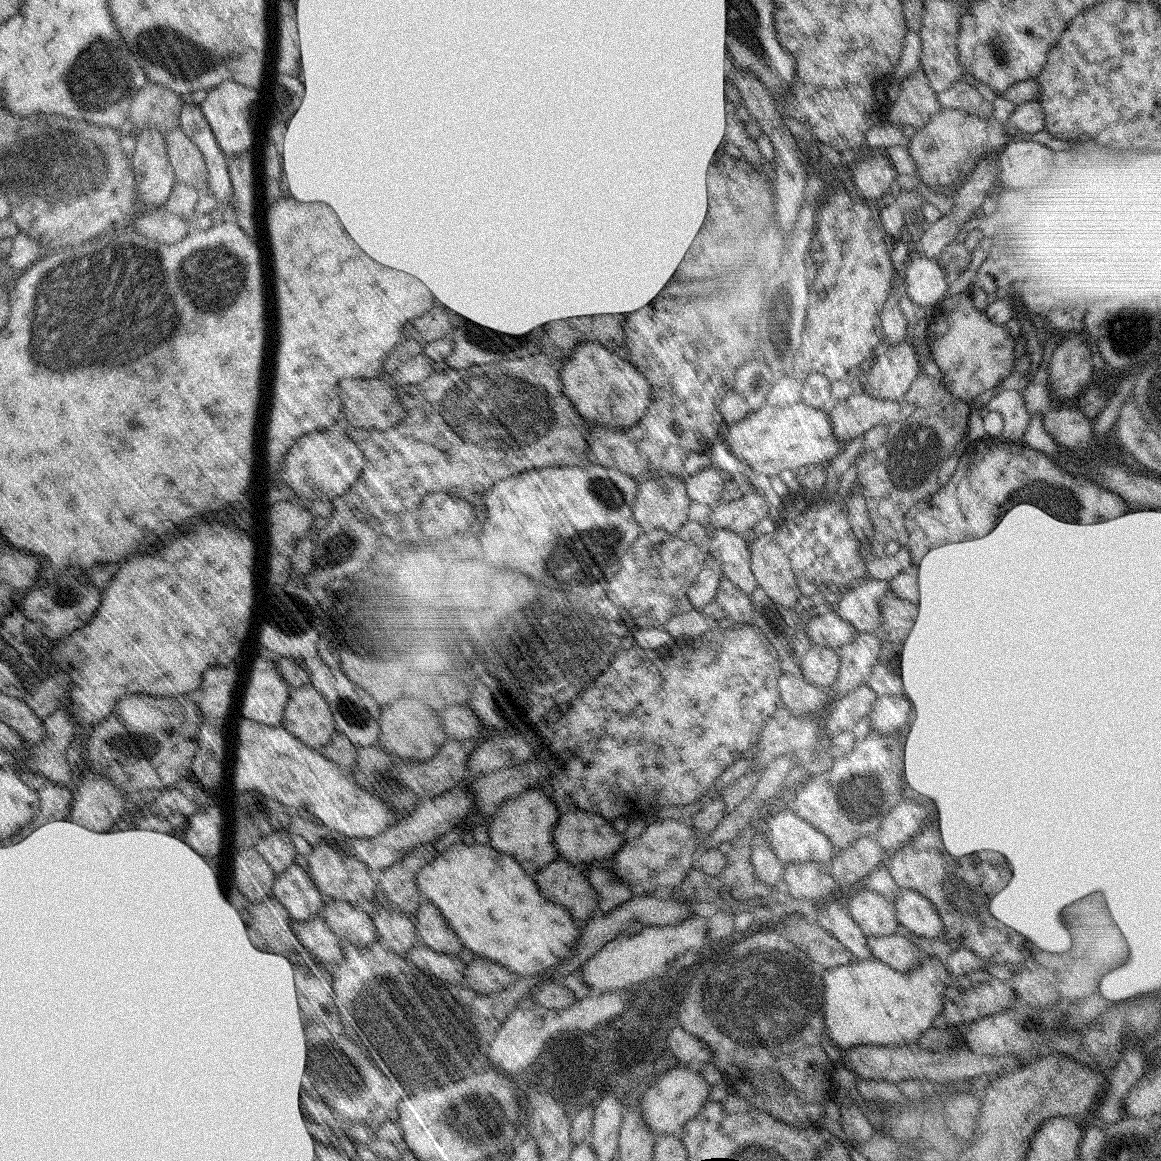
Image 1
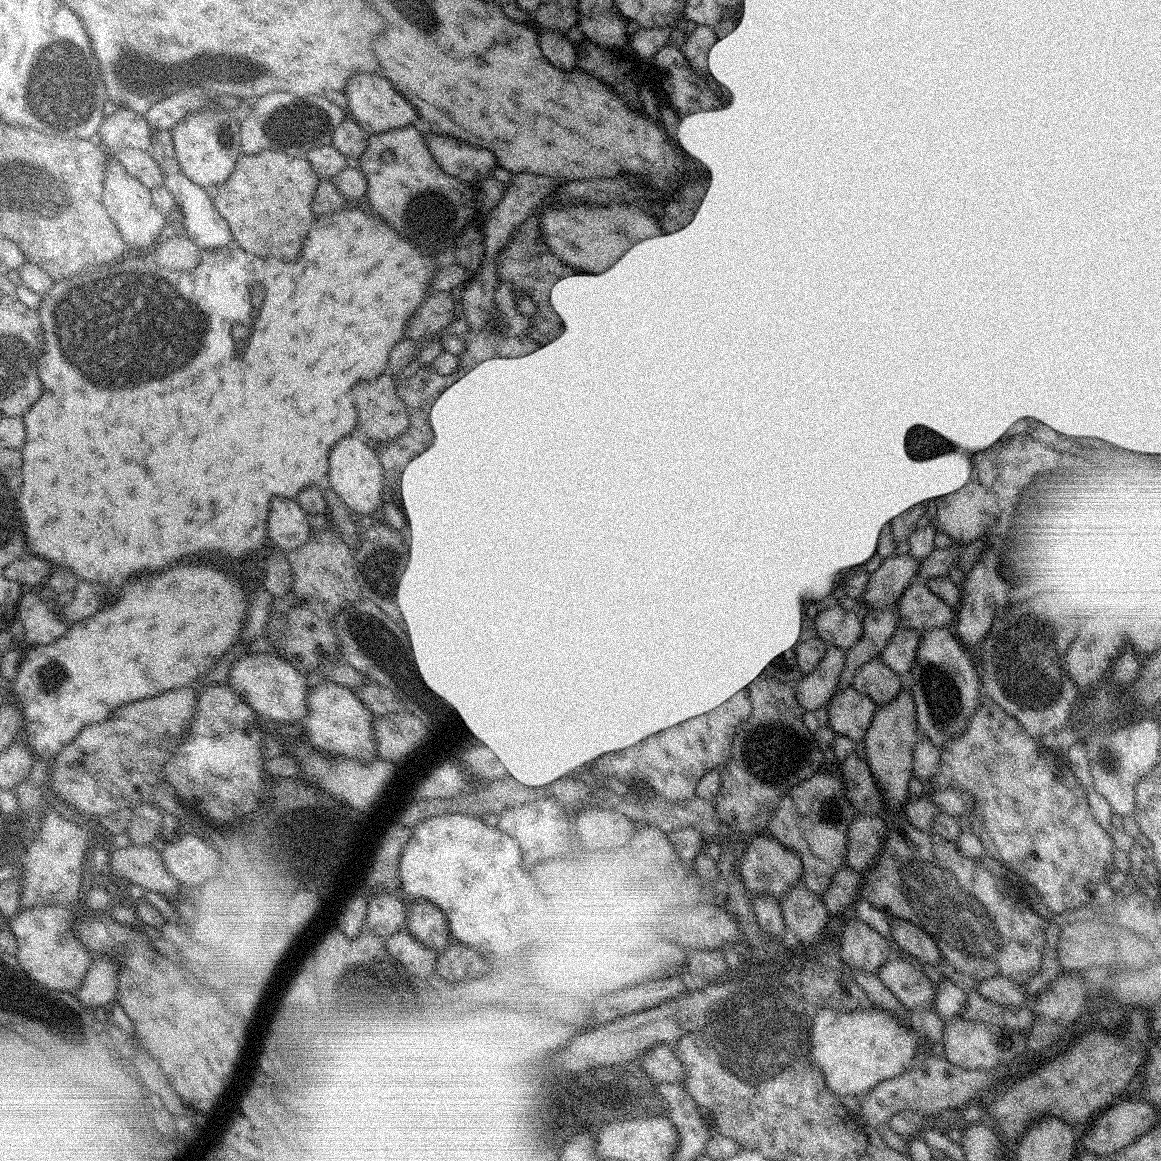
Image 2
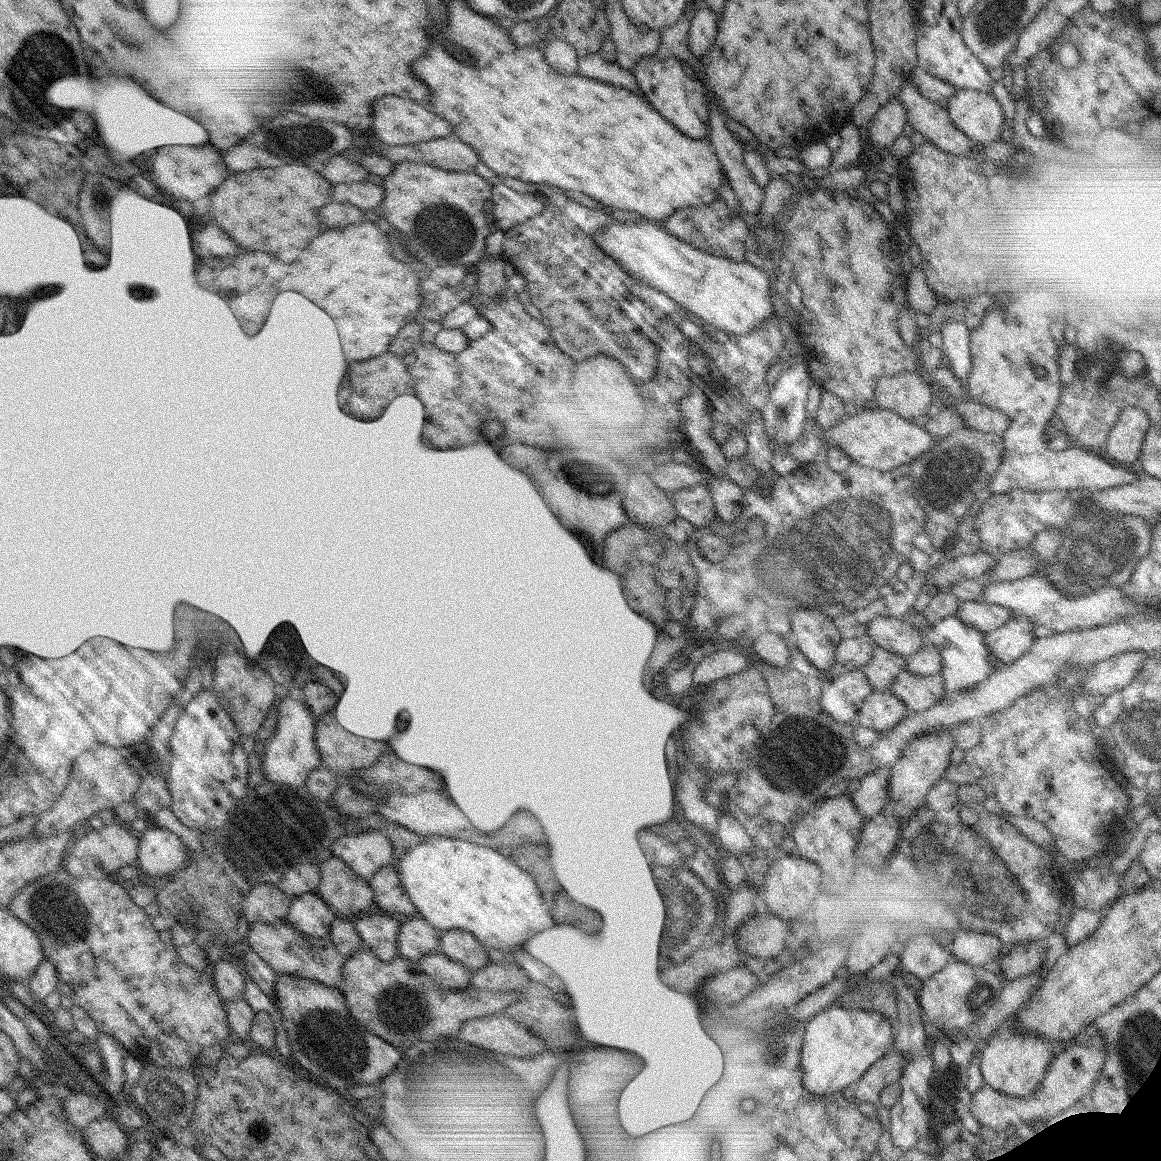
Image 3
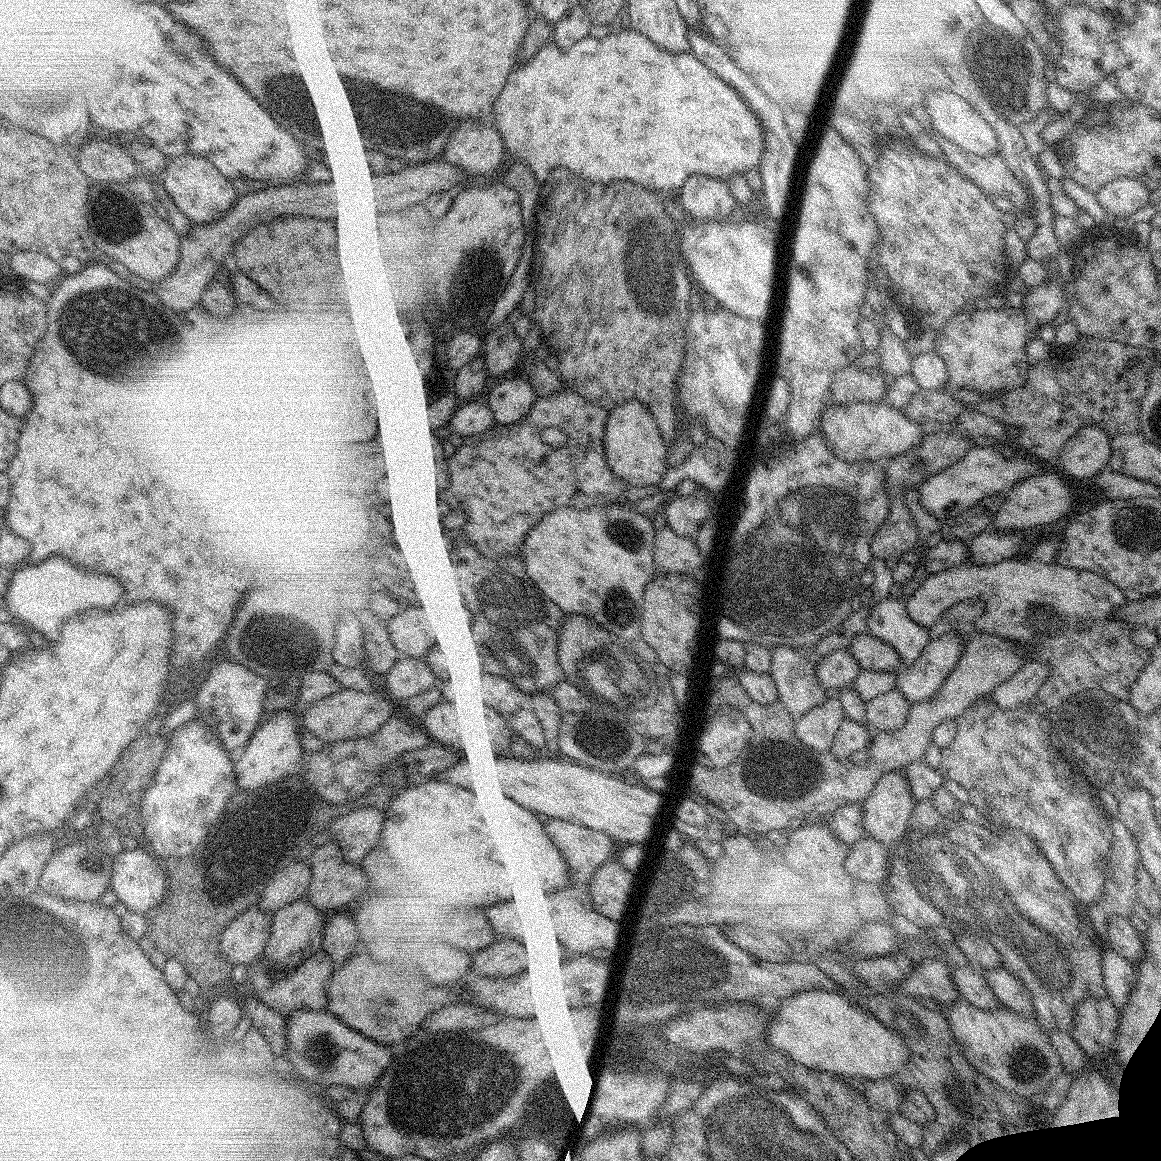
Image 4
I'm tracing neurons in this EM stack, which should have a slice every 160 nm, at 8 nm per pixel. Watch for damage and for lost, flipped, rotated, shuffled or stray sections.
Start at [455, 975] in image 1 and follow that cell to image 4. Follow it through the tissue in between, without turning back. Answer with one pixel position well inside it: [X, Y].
[448, 967]

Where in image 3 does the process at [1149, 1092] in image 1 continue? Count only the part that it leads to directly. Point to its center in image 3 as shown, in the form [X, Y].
[1074, 1071]

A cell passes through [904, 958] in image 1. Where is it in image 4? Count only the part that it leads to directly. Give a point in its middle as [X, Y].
[972, 988]

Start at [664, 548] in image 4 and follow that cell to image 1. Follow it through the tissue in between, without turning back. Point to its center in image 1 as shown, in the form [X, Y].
[663, 504]

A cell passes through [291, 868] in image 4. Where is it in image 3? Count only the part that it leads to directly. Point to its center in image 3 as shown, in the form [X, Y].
[303, 879]

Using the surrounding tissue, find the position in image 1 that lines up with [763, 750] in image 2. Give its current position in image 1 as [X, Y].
[785, 747]

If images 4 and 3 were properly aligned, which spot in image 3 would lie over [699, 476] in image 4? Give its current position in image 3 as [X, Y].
[668, 448]

